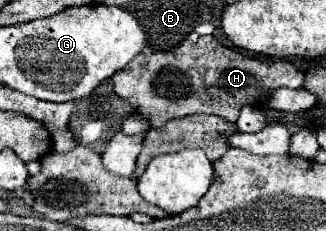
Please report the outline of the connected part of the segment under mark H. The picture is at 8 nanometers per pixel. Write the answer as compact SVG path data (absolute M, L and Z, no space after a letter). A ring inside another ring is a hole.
M200 36L196 44L184 40L178 48L170 52L154 52L152 56L144 56L144 54L134 56L134 60L126 64L126 68L122 68L120 72L112 76L112 84L114 84L114 92L120 98L128 100L128 104L136 112L146 114L154 128L162 128L168 120L184 118L190 114L216 114L234 124L238 120L238 112L242 106L254 106L258 104L258 100L264 100L266 96L270 96L270 92L284 88L284 86L304 88L304 74L286 60L262 62L250 54L222 46L214 36Z

